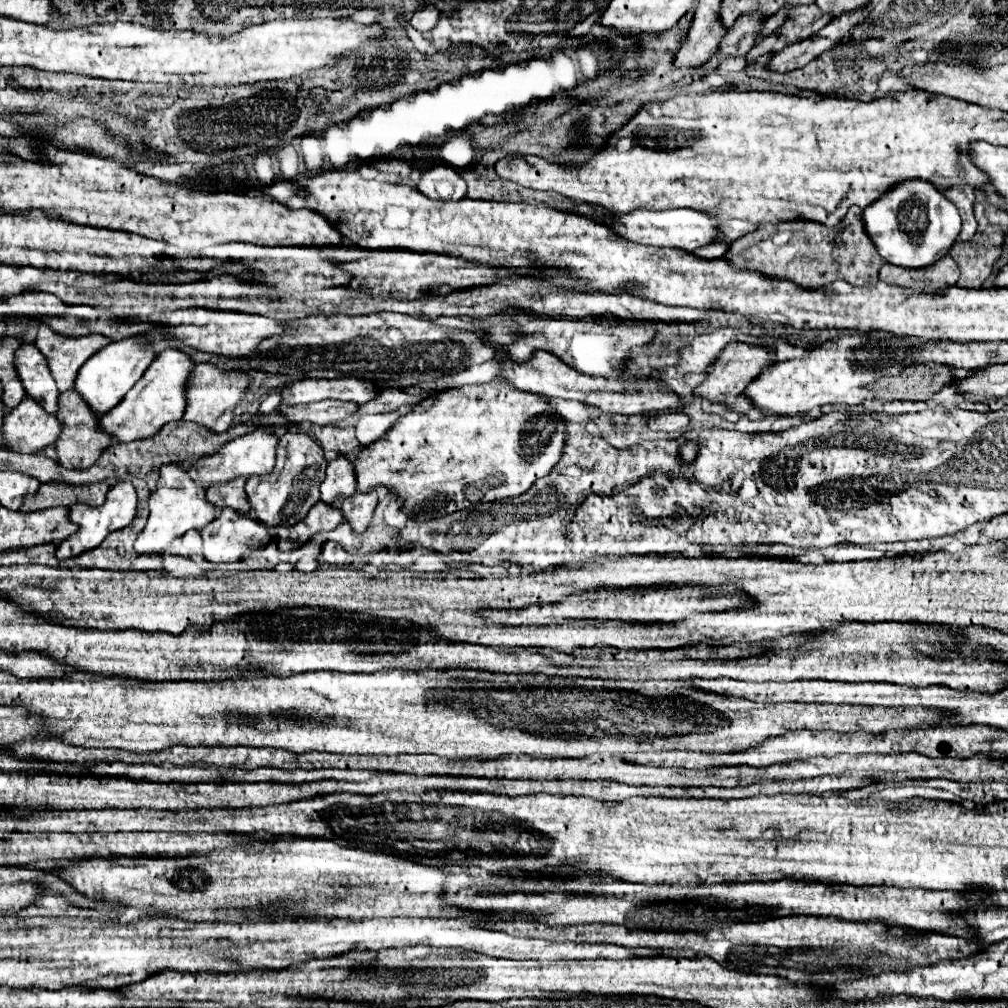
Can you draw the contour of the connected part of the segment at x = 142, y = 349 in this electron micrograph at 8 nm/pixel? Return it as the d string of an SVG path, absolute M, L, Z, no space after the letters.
M144 335L128 337L122 341L112 341L106 349L94 353L92 359L84 363L84 367L78 371L74 389L82 395L82 399L90 405L90 409L96 415L104 415L106 411L110 411L124 399L124 395L144 375L144 371L154 361L154 357L156 357L154 347Z

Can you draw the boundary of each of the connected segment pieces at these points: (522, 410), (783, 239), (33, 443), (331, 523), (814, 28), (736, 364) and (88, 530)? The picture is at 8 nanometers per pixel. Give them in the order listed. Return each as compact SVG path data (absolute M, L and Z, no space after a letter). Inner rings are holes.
M494 377L482 385L466 385L462 389L448 389L434 399L424 399L408 415L400 417L394 427L378 441L366 445L356 461L358 491L370 491L374 485L386 485L392 493L404 499L404 507L416 521L428 521L460 509L468 509L480 501L494 501L504 497L518 497L530 485L546 477L566 447L566 421L560 419L552 403L542 395L516 391L506 379ZM524 443L530 443L530 459L526 459Z
M852 207L834 229L804 219L760 225L754 233L736 239L726 257L736 267L762 271L770 277L780 275L780 279L792 279L802 287L824 287L836 279L844 279L850 285L876 283L878 271L886 263L866 235L860 207Z
M28 395L6 415L2 435L18 453L36 453L52 445L62 433L62 421L34 403Z
M318 501L316 507L308 511L306 519L302 519L302 523L298 523L296 527L272 527L270 533L278 539L288 539L288 547L292 547L292 543L302 545L314 539L316 533L324 529L334 529L340 523L342 523L342 511L338 511L338 507Z
M816 3L812 5L798 5L790 11L788 21L778 29L778 35L790 45L796 41L804 41L810 35L818 33L818 29L822 29L824 25L828 25L832 17L822 13L820 7Z
M730 343L716 359L716 363L710 367L706 381L702 385L696 387L696 395L704 397L710 403L722 403L728 405L730 409L734 409L736 413L746 413L750 409L750 399L746 399L746 395L742 395L744 387L760 375L760 371L772 363L774 351L762 345L748 345L748 343Z
M118 481L106 495L106 501L102 507L82 507L82 503L70 507L70 521L78 523L80 529L70 535L68 539L64 539L58 547L56 547L56 555L58 559L68 559L68 557L76 557L84 551L90 551L94 547L98 547L108 533L124 529L132 523L132 519L136 517L136 505L138 505L138 495L136 489L130 481Z

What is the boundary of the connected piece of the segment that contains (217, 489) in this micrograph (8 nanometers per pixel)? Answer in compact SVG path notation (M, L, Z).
M242 477L230 479L230 483L212 483L206 491L206 499L216 507L232 507L240 513L248 513L250 503L246 499L244 485L246 485L246 479Z

